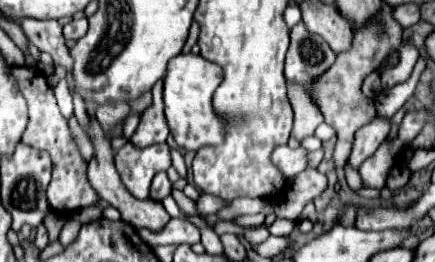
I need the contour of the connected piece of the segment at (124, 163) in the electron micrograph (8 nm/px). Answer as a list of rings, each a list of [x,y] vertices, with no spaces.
[[[128,142],[116,152],[116,168],[122,184],[136,198],[148,198],[154,174],[168,170],[170,164],[168,144],[154,144],[138,150]]]

